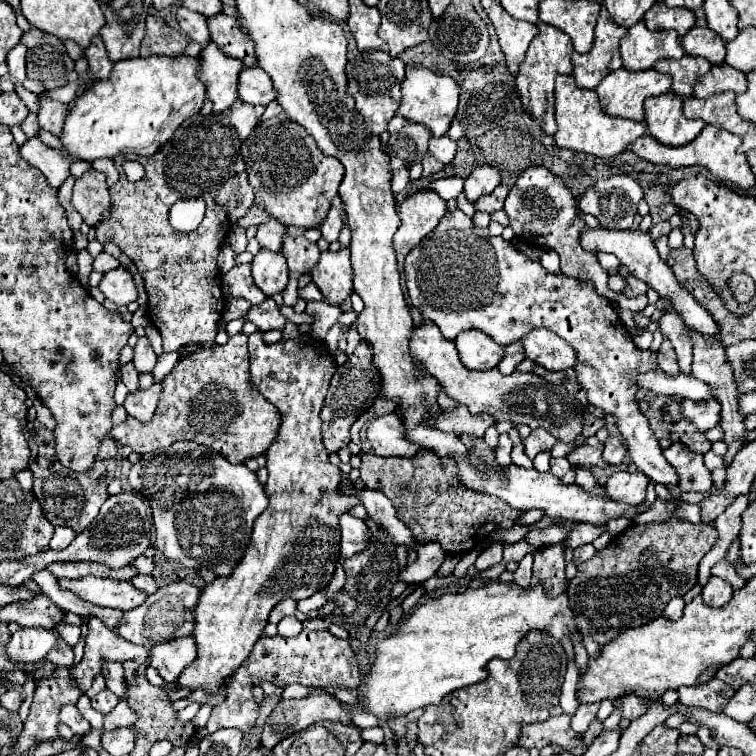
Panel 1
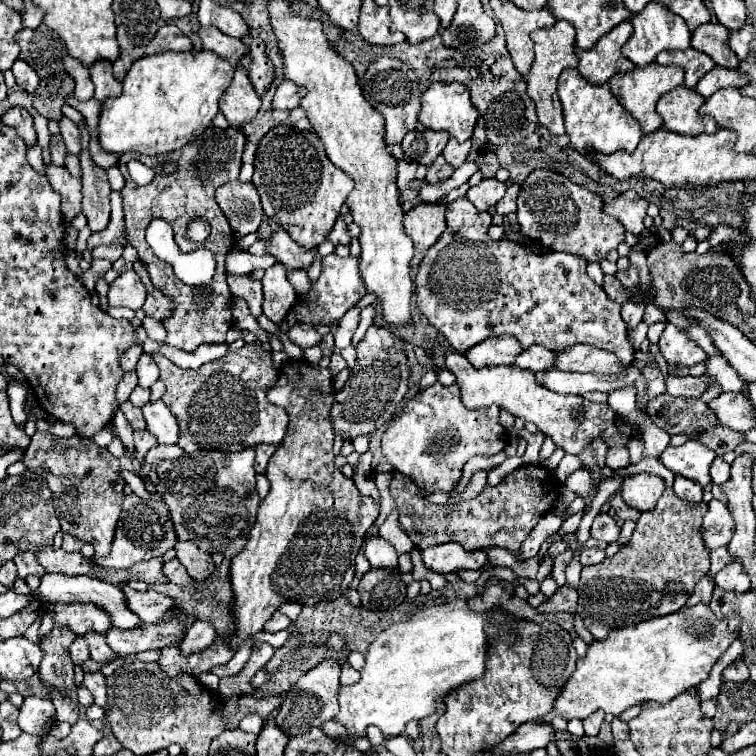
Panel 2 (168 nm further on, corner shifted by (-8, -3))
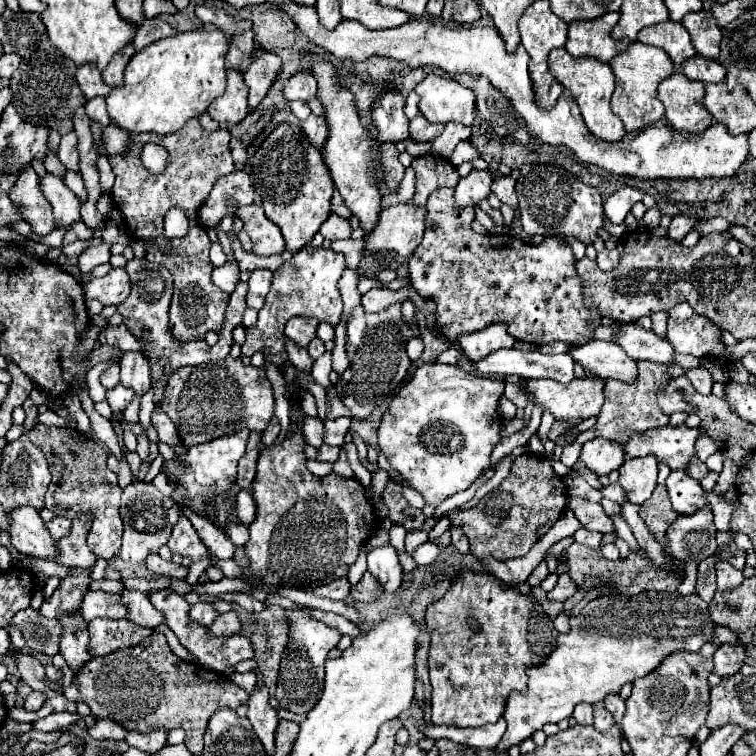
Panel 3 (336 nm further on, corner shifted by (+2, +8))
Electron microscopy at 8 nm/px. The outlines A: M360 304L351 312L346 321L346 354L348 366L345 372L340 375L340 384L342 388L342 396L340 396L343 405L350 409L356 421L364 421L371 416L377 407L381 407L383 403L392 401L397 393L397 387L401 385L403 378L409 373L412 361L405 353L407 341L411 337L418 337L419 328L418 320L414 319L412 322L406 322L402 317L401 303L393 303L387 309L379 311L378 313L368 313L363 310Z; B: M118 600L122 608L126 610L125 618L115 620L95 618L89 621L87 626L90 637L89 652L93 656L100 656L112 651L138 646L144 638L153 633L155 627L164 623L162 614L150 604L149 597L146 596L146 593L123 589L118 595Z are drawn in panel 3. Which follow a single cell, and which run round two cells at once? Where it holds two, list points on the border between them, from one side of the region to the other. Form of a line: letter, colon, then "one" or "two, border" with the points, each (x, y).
A: one
B: two, border (124, 619), (140, 626), (146, 626), (152, 630)

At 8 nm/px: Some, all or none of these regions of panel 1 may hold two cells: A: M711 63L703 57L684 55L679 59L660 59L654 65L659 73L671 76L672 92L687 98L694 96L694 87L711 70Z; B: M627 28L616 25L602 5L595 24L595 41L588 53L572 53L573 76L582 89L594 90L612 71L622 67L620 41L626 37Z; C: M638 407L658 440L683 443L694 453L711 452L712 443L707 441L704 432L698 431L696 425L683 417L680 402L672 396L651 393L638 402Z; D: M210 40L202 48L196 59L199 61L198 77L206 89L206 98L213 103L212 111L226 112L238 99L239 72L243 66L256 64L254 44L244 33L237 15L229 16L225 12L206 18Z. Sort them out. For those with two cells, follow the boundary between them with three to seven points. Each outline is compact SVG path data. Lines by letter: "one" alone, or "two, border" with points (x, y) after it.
A: one
B: one
C: one
D: two, border (209, 40), (227, 55), (238, 58), (244, 65)

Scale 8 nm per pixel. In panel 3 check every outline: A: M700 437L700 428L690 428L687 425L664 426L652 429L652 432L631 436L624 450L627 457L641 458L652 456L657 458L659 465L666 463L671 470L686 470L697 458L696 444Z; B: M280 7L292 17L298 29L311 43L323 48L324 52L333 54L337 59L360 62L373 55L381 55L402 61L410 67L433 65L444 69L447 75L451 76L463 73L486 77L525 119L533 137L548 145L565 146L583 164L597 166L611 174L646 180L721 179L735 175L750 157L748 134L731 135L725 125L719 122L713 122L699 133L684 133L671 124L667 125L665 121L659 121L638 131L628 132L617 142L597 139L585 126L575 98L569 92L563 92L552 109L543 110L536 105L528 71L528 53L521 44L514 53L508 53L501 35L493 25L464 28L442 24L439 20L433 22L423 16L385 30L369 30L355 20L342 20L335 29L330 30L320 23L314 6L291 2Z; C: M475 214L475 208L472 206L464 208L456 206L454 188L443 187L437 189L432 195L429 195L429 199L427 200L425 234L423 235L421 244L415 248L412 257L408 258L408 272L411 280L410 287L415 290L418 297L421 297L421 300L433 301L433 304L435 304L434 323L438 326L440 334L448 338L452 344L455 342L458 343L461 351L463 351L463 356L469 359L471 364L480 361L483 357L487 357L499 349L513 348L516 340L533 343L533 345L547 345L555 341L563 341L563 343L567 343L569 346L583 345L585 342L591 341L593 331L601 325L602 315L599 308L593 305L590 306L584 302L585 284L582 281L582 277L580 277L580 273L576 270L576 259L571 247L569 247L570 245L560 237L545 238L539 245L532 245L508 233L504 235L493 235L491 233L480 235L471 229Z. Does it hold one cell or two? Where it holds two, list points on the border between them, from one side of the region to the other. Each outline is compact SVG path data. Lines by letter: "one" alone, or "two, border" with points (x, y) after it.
A: one
B: one
C: two, border (516, 339), (503, 323), (497, 322), (479, 330), (465, 332), (456, 341)

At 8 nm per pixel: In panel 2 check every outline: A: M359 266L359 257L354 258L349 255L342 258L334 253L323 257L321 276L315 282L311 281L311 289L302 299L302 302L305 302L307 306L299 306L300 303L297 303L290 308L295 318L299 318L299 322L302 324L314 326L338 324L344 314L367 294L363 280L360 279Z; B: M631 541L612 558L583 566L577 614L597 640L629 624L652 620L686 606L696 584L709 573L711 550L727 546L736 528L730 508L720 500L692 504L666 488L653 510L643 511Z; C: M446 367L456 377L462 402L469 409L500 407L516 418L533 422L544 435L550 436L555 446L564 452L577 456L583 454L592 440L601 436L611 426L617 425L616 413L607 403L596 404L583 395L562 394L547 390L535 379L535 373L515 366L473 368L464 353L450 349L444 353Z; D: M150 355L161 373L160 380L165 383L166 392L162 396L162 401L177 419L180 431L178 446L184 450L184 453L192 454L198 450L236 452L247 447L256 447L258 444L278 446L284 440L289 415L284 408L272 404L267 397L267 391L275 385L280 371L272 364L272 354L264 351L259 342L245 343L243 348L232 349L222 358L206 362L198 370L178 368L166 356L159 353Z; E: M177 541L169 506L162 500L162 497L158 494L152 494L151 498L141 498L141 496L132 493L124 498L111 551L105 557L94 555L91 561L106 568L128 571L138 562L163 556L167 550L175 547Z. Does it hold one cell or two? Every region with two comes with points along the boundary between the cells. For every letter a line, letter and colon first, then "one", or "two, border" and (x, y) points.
A: one
B: two, border (707, 504), (700, 525), (700, 536), (704, 546), (709, 551)
C: one
D: one
E: one

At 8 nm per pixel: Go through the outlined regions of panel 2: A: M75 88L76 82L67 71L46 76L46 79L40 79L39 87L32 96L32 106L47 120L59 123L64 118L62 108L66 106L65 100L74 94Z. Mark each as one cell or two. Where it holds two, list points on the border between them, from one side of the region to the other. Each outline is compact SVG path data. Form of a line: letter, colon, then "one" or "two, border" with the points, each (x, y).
A: one

